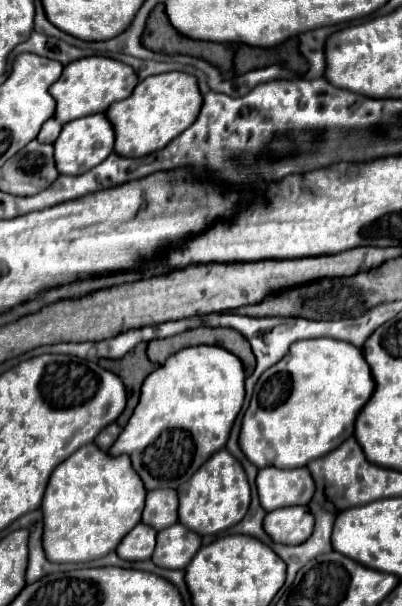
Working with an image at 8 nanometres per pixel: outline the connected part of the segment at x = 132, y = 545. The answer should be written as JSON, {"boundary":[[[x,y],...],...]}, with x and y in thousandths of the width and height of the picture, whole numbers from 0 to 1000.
{"boundary":[[[348,861],[294,898],[294,904],[289,904],[294,917],[308,921],[308,924],[368,924],[378,917],[378,911],[383,911],[388,881],[393,878],[383,871]]]}

